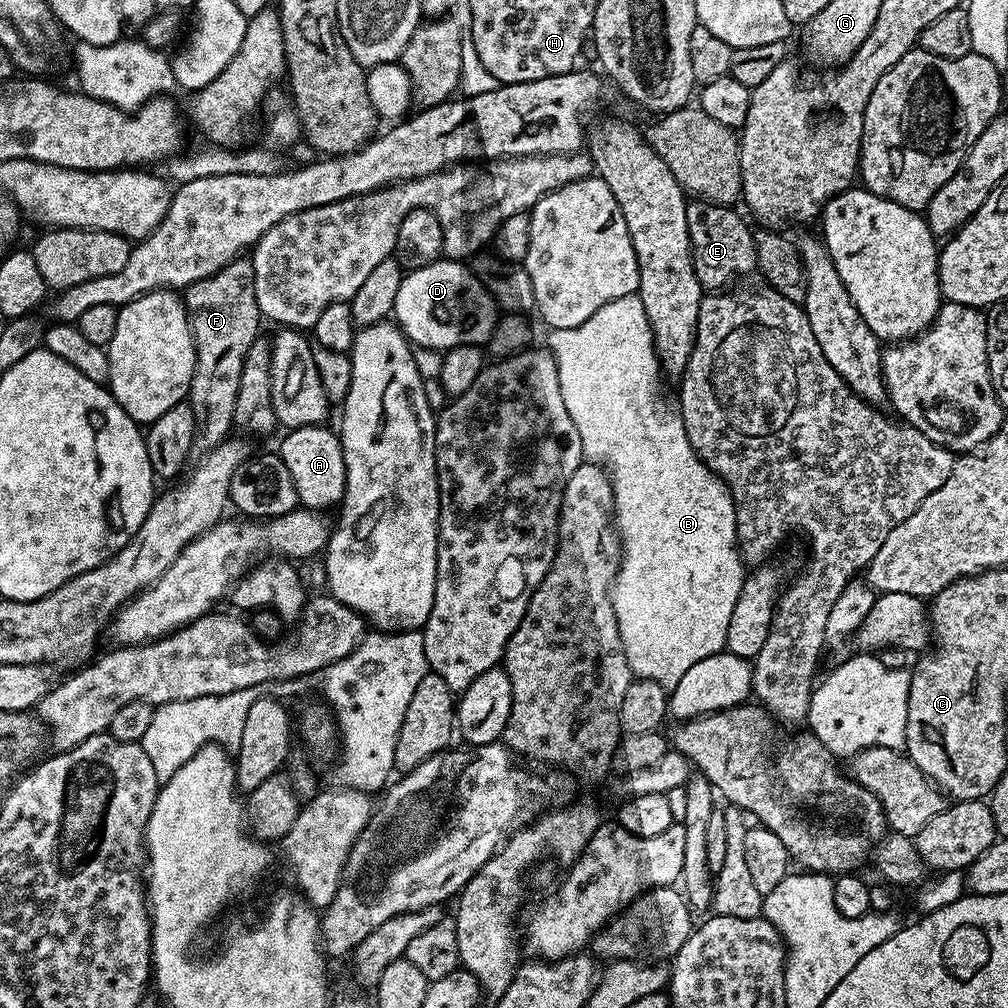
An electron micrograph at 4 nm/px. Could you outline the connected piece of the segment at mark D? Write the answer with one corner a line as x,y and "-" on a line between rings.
441,258
421,268
411,269
405,275
404,282
398,286
394,320
400,331
417,349
433,348
437,354
443,354
458,346
467,344
480,346
487,342
498,321
498,305
467,263
459,259

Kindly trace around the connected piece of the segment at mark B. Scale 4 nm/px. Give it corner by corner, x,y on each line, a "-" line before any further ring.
639,295
614,298
606,302
602,310
590,314
590,318
582,322
582,326
554,328
547,334
549,336
546,348
556,360
558,382
562,386
562,402
566,402
566,410
570,410
570,418
574,418
574,426
578,426
578,438
582,438
584,460
589,464
599,464
612,479
614,523
620,534
622,549
620,569
616,575
616,581
612,584
612,605
614,614
618,618
618,630
622,638
626,662
632,668
633,677
653,680
661,684
663,688
671,690
674,686
678,686
682,674
686,674
686,670
690,670
694,662
702,662
702,658
725,651
726,648
726,630
730,626
730,614
734,614
734,602
738,602
738,594
746,579
746,565
740,554
740,545
736,542
736,507
732,492
694,450
679,411
673,405
671,408
660,397
660,376
662,377
660,357
656,354
652,323
646,318
646,306
642,306

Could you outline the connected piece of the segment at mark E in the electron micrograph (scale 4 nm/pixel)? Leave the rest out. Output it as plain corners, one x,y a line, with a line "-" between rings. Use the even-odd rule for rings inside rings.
699,198
693,199
691,203
689,203
688,209
686,210
686,226
688,227
688,233
690,234
690,242
692,243
692,265
694,266
694,270
696,271
696,276
700,279
700,287
704,290
720,290
725,287
724,284
727,280
732,280
736,275
739,274
740,268
750,268
750,270
756,268
756,247
754,246
754,242
752,241
752,237
754,235
753,229
748,229
748,224
743,220
742,217
736,213
737,209
732,206
725,206
723,204
710,204
707,200
701,200

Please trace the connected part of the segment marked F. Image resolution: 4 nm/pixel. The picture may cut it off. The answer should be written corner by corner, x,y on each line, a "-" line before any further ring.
237,258
208,279
183,289
184,307
192,325
196,347
194,378
186,397
194,414
192,451
207,454
223,440
229,439
234,425
234,402
238,402
238,382
242,382
242,362
246,350
261,335
262,315
255,297
254,266
251,259

